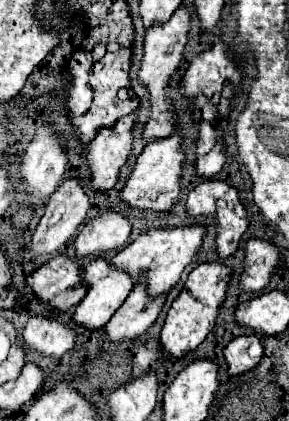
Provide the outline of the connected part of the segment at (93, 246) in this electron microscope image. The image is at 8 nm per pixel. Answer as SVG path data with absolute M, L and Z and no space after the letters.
M104 212L88 222L74 240L78 258L98 258L110 250L118 250L130 236L130 222L118 212Z

